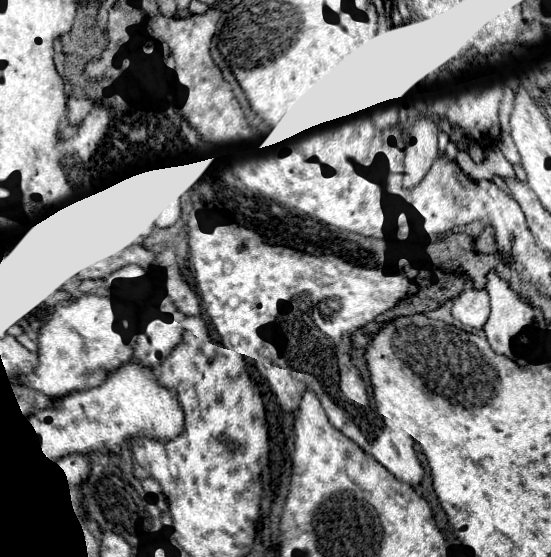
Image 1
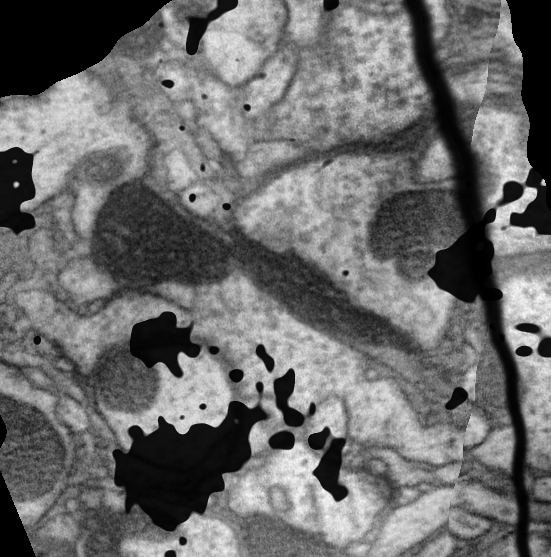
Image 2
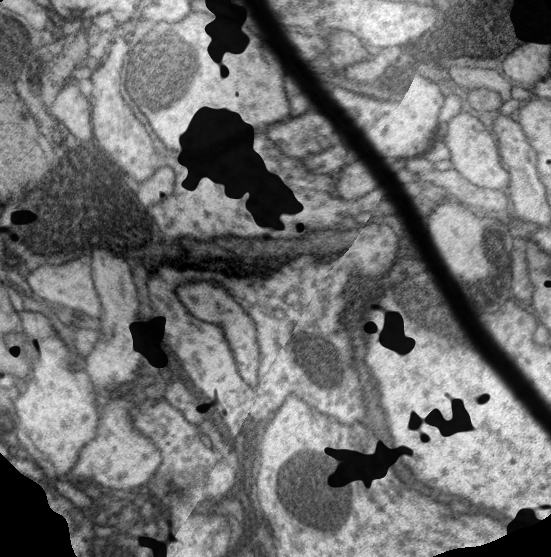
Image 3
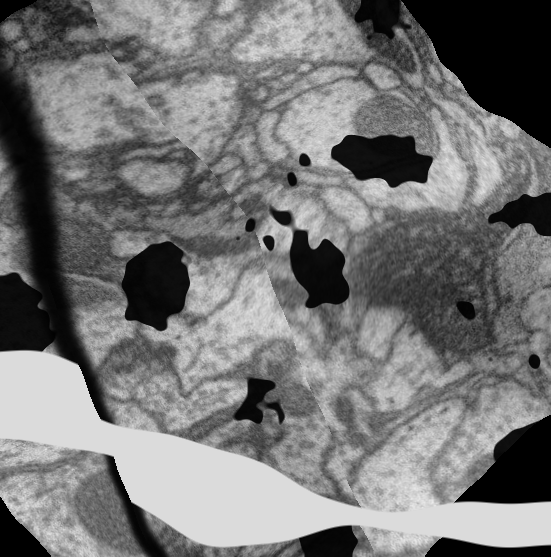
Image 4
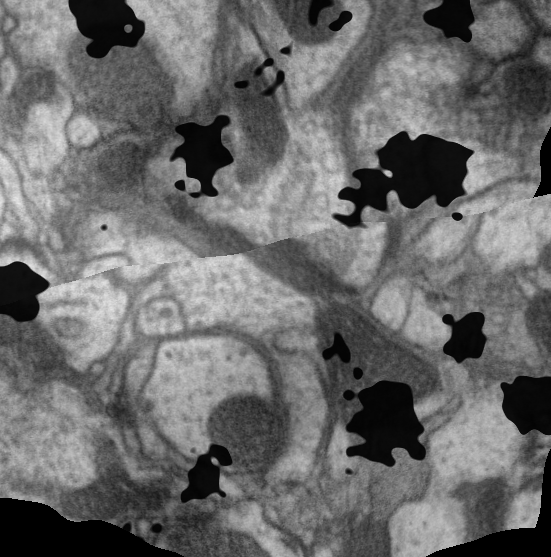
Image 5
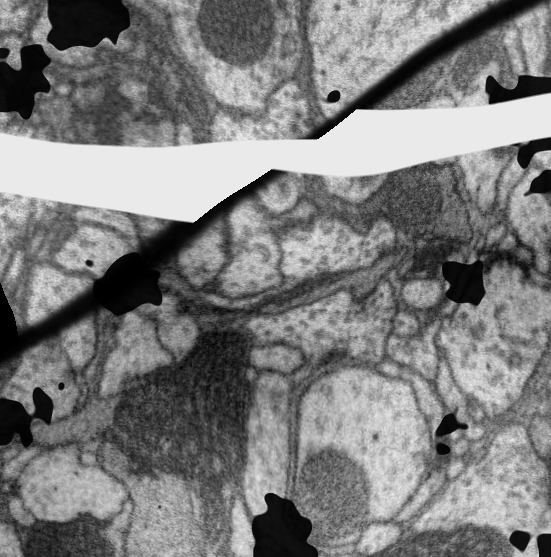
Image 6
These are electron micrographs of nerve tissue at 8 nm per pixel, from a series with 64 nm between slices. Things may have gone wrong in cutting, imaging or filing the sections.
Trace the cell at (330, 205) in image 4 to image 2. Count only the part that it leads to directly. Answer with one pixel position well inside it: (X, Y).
(180, 293)

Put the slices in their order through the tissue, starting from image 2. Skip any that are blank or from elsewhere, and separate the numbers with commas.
2, 1, 5, 3, 6, 4

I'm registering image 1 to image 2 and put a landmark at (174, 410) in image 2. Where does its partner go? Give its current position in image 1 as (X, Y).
(325, 37)

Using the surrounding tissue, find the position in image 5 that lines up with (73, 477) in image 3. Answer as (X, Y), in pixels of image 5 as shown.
(501, 178)

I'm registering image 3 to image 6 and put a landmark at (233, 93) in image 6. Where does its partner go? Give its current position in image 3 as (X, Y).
(282, 432)

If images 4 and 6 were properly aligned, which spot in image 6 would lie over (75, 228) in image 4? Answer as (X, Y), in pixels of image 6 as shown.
(419, 221)

